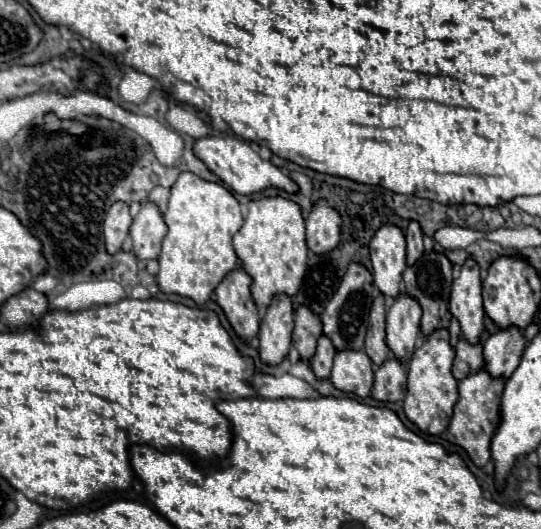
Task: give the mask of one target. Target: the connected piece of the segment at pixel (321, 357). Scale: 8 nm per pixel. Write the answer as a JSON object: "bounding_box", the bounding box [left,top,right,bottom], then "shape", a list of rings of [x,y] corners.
{"bounding_box":[310,335,336,379],"shape":[[[322,335],[322,337],[318,339],[316,353],[314,353],[314,357],[310,359],[310,365],[312,365],[314,373],[316,373],[316,377],[320,377],[320,379],[326,379],[326,377],[330,375],[334,353],[336,353],[336,349],[334,349],[332,341],[328,339],[328,335]]]}

